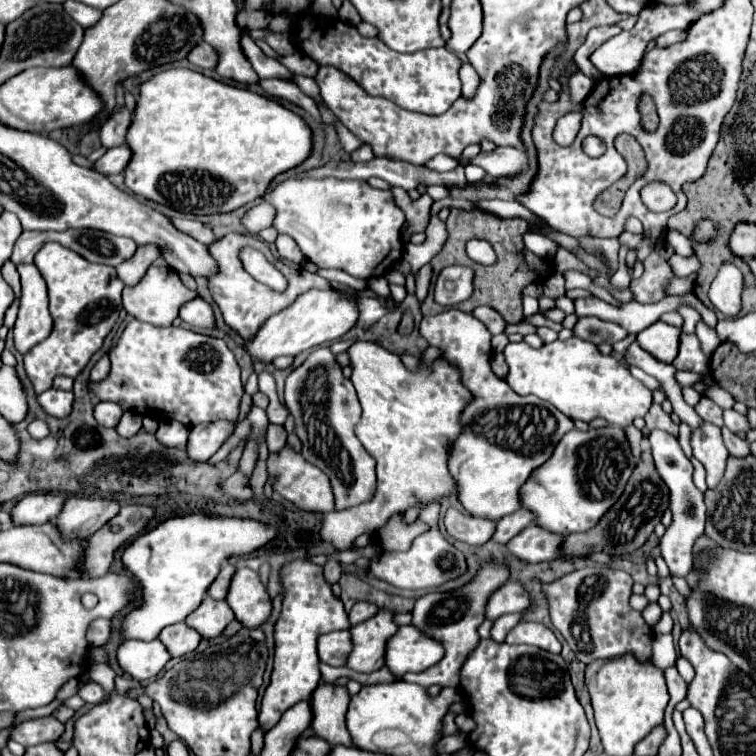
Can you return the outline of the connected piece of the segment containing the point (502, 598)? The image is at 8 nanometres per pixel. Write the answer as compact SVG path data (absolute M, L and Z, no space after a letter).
M509 581L493 593L485 611L487 619L499 619L505 613L523 613L531 605L531 593L521 581Z

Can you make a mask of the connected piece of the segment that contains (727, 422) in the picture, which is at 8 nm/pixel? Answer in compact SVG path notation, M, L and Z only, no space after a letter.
M728 409L723 412L723 421L725 427L727 427L729 431L733 431L733 433L747 433L747 431L749 431L749 423L747 423L746 417L734 409Z

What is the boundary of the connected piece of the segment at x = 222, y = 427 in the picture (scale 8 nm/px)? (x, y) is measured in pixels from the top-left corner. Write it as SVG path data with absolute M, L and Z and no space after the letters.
M215 421L193 427L187 443L189 457L197 461L207 461L209 457L213 457L219 447L229 439L229 435L233 435L235 425L235 421Z

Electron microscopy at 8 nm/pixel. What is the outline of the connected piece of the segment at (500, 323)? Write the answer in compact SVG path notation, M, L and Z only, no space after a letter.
M479 306L472 312L481 320L492 335L503 333L506 322L501 315L489 306Z

